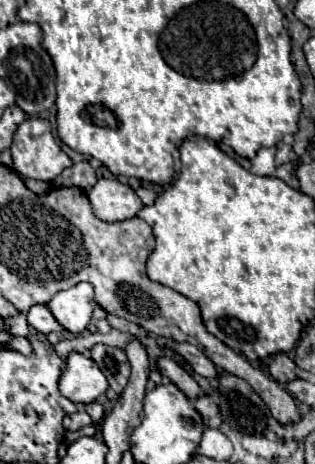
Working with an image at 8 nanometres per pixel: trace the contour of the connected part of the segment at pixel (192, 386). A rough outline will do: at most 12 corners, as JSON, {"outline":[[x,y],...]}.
{"outline":[[158,358],[158,370],[194,402],[198,382],[172,358]]}

